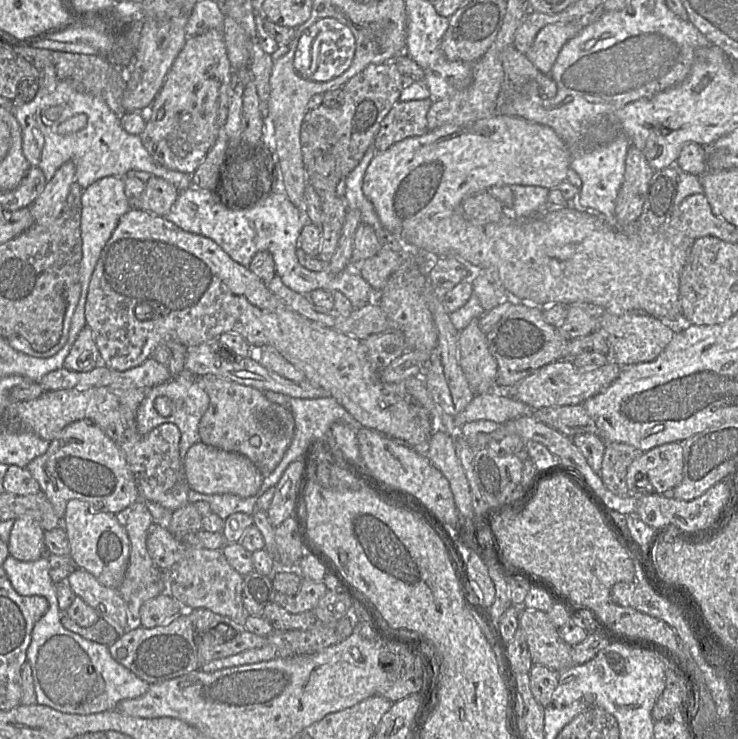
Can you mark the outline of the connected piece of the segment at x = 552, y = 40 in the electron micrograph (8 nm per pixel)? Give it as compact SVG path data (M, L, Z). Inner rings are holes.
M598 7L577 20L544 26L535 36L526 57L541 73L550 75L564 44L583 28L596 21L603 13L602 7Z

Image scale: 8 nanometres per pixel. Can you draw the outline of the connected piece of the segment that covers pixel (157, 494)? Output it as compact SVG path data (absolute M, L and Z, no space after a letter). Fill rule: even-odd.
M163 423L143 436L135 432L132 437L119 444L134 476L139 500L158 503L169 511L189 502L190 487L179 454L180 437L180 430L175 424Z

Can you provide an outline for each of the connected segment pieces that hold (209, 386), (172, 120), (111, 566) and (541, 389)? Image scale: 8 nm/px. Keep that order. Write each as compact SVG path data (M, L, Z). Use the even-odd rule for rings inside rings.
M216 375L198 376L198 383L209 396L209 406L199 422L199 441L224 451L244 455L255 464L263 477L270 475L282 460L295 433L295 420L288 407L269 401L264 392L257 388Z
M212 29L186 39L184 47L166 75L163 86L149 110L146 111L145 129L140 134L143 146L157 163L170 170L189 175L195 172L225 124L229 106L228 89L231 74L232 67L227 57L222 30Z
M71 499L66 505L62 527L67 534L69 556L74 566L91 573L105 587L118 589L128 565L130 543L115 515L100 511L87 501Z
M564 358L542 366L529 376L525 377L522 381L520 381L512 390L499 391L512 395L516 399L528 405L531 409L551 406L577 405L584 403L587 399L599 394L604 389L606 389L612 382L614 382L618 378L621 369L622 367L619 364L610 360L605 365L597 369L582 370L574 365L574 363L572 362L572 358Z

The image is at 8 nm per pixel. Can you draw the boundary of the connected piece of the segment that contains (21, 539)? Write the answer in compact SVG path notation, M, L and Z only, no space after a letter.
M21 516L14 520L7 541L9 555L20 561L34 561L46 554L45 531L30 516Z

